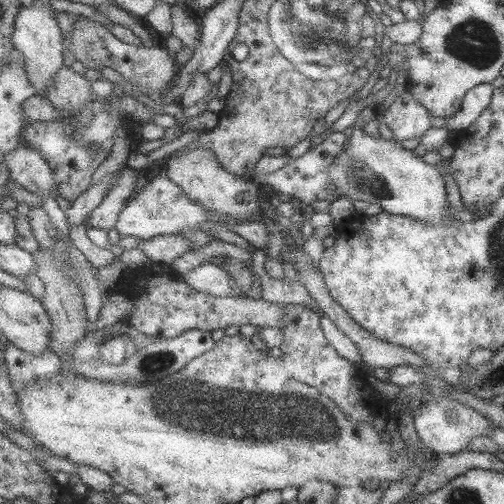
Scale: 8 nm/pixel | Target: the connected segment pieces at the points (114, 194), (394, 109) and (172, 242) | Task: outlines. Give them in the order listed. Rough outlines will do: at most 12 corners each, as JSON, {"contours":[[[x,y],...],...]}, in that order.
{"contours":[[[125,167],[86,225],[115,229],[137,194],[138,169]],[[406,90],[381,122],[395,141],[424,137],[429,110]],[[175,234],[141,239],[153,263],[169,266],[186,252],[191,240]]]}

